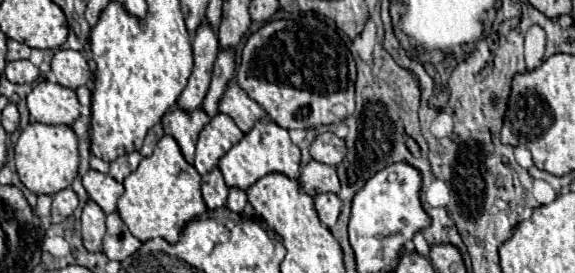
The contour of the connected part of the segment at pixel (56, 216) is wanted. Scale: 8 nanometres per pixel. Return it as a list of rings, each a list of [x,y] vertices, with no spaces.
[[[70,187],[58,191],[52,197],[52,213],[50,213],[52,223],[62,223],[64,219],[68,219],[74,213],[76,207],[78,207],[78,197]]]

